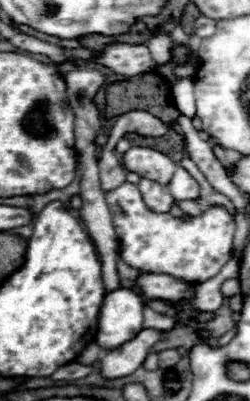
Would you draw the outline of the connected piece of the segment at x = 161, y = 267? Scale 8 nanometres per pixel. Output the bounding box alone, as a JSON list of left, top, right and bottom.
[106,182,234,282]

